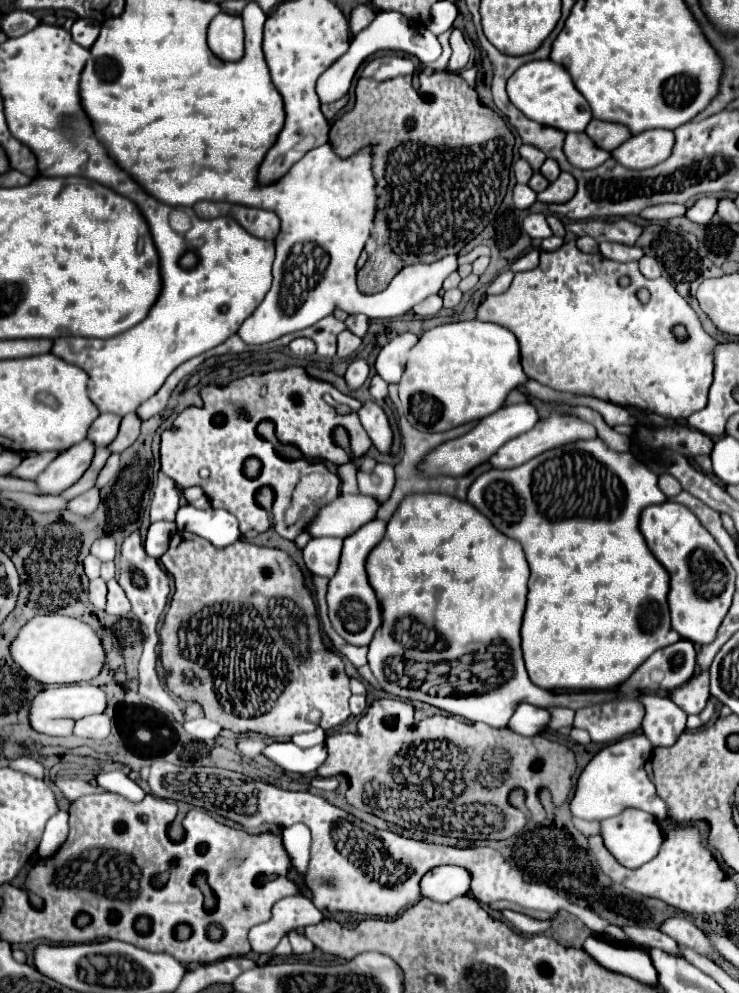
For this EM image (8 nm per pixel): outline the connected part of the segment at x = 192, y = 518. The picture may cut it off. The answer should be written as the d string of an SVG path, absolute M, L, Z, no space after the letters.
M186 504L178 510L176 526L180 532L188 530L196 536L206 538L216 548L230 546L242 536L238 530L238 520L228 510L200 510L192 504Z

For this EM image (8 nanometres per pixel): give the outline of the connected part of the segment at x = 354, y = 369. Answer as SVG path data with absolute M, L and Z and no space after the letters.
M356 358L356 360L350 362L350 366L348 366L344 378L346 378L348 386L354 390L354 386L362 386L362 384L366 382L368 374L370 374L370 366L368 366L368 362L366 362L364 358Z

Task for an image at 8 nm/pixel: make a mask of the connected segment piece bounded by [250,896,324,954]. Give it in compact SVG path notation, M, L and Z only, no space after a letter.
M306 896L282 898L272 908L272 918L266 924L258 924L250 930L250 946L256 954L276 948L282 936L299 927L316 925L324 920L324 914Z

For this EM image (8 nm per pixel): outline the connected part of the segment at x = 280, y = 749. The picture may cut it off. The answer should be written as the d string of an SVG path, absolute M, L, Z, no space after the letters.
M272 742L266 746L264 756L268 756L286 772L308 774L318 770L320 764L324 764L328 752L324 744L316 744L312 748L300 748L292 742Z

